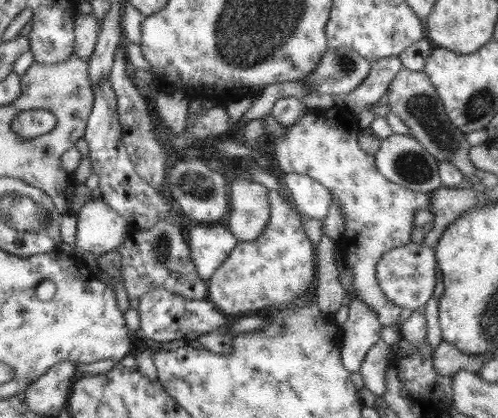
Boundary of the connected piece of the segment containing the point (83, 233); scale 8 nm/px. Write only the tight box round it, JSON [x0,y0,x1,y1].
[74,198,131,257]

